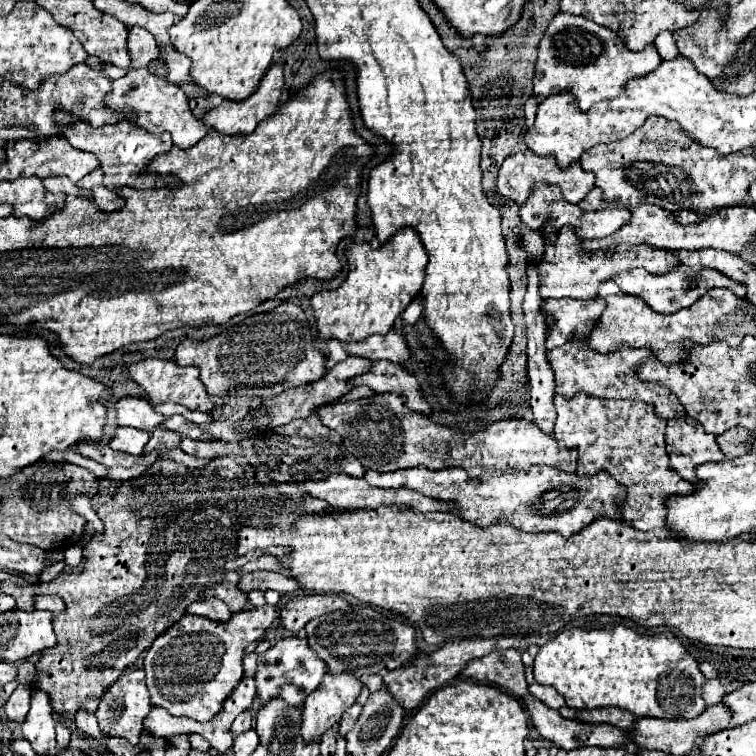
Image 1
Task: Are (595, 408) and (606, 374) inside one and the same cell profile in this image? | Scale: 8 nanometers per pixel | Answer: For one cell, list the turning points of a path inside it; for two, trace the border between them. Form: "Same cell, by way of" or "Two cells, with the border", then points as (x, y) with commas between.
Two cells, with the border (559, 394), (565, 397), (565, 399), (570, 399), (573, 398), (573, 395), (578, 394), (578, 392), (584, 391), (587, 395), (603, 399), (639, 401)

